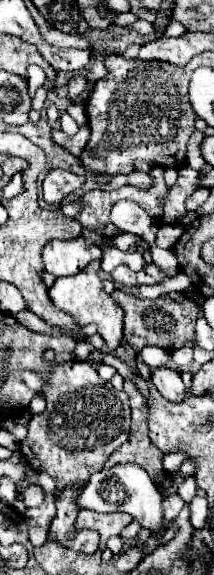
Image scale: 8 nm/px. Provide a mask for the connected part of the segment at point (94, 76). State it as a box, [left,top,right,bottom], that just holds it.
[88,52,106,82]

